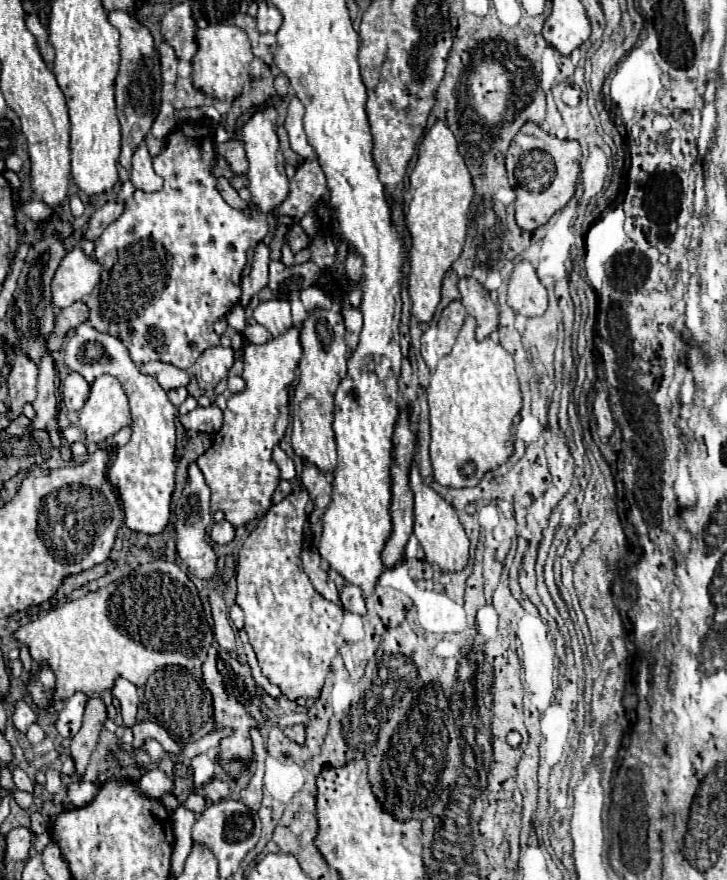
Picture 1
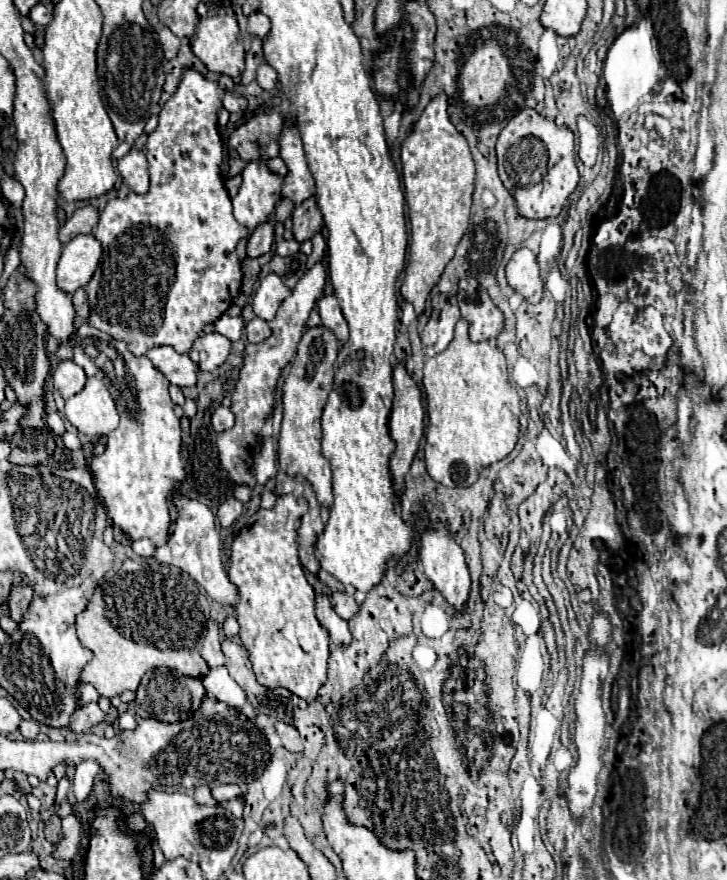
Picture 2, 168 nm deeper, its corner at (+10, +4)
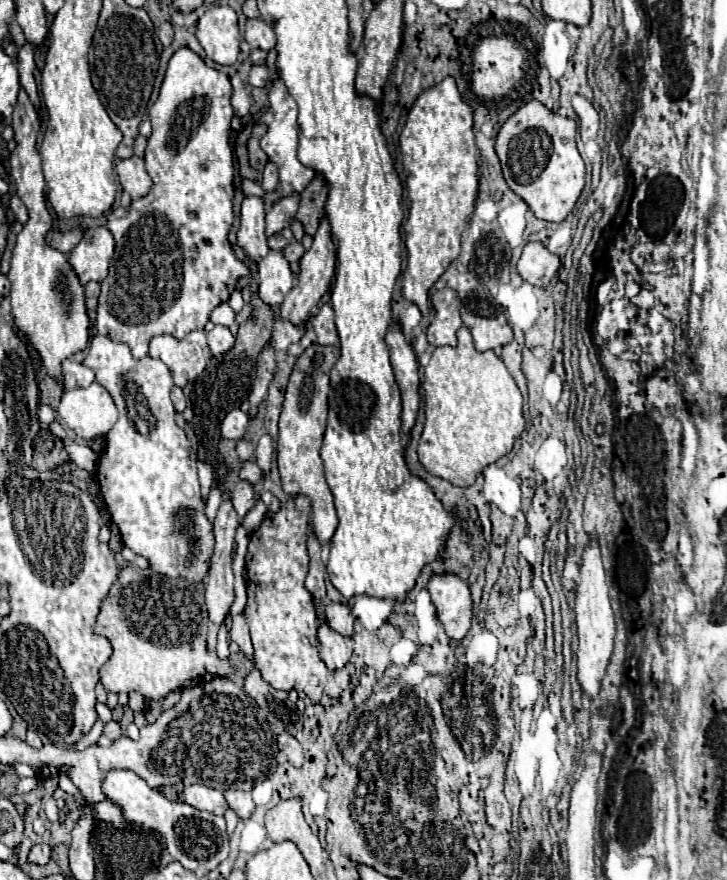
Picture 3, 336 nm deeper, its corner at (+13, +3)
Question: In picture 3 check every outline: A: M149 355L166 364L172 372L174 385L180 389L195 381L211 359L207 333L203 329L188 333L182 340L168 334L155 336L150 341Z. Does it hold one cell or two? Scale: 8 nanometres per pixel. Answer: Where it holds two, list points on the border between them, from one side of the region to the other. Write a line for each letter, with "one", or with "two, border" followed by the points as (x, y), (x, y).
A: one

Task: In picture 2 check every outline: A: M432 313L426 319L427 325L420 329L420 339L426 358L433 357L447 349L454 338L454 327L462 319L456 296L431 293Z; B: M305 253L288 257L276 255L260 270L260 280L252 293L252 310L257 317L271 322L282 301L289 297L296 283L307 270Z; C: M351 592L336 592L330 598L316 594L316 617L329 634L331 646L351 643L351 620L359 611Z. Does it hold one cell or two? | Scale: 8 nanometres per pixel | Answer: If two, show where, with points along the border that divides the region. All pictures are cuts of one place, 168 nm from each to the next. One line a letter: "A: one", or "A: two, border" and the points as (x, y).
A: one
B: two, border (260, 278), (269, 271), (274, 271), (291, 290)
C: two, border (330, 598), (332, 608), (349, 623)

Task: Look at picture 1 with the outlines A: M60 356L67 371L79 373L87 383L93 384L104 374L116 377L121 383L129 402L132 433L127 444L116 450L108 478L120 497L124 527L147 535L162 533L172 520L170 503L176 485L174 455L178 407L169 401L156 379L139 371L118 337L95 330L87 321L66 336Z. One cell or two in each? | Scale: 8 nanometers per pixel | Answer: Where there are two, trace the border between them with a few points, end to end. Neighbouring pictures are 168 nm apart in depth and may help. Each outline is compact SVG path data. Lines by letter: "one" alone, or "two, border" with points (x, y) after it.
A: one

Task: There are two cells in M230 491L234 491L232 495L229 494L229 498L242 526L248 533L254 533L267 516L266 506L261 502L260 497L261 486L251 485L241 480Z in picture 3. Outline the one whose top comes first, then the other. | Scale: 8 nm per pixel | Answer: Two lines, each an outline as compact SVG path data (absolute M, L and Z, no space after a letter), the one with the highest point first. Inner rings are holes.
M241 480L236 486L232 487L230 491L234 491L232 495L229 494L229 498L236 511L236 515L241 521L244 516L246 516L246 513L255 505L254 487L248 484L248 482Z
M253 485L253 487L255 490L255 505L241 520L242 526L244 526L248 533L254 533L262 520L267 516L266 506L261 502L260 497L262 488L260 485Z

